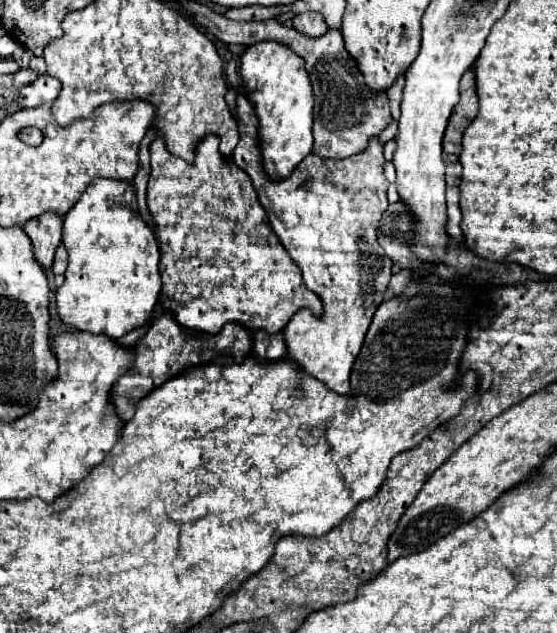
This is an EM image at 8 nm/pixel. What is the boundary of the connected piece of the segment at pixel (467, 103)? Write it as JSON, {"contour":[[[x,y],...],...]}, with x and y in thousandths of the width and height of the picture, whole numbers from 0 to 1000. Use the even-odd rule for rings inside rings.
{"contour":[[[838,109],[835,118],[828,122],[828,160],[817,166],[806,197],[795,216],[795,239],[828,245],[828,216],[838,197],[856,185],[860,175],[860,156],[856,156],[856,141],[853,141],[853,109]]]}

